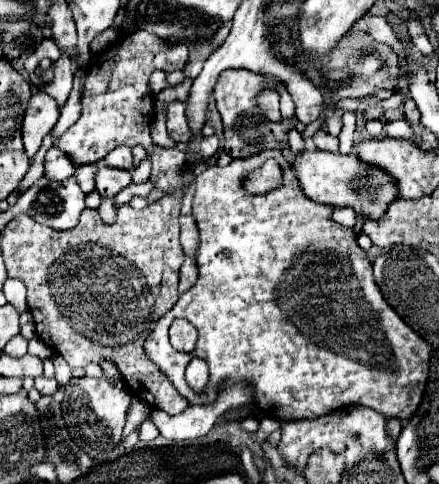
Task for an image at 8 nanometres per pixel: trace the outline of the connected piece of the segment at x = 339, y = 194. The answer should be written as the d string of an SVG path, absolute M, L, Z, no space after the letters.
M304 151L294 161L294 171L300 181L304 195L316 203L330 205L330 207L352 207L356 215L366 219L380 219L386 213L386 207L398 199L398 191L394 191L394 183L390 183L390 175L384 171L372 171L366 175L366 169L354 169L354 155L340 155L340 153L326 153L326 151Z

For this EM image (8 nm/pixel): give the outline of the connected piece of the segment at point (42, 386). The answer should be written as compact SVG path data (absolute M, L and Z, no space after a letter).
M38 377L34 381L34 387L40 391L40 395L54 395L58 389L58 383L54 379L46 379L46 377Z

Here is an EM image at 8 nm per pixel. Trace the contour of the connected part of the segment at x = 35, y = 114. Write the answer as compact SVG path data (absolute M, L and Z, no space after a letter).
M42 91L34 93L32 99L28 101L24 121L22 121L22 141L24 141L26 155L30 159L40 149L44 135L48 135L52 131L52 127L56 125L58 113L60 113L60 109L58 109L56 101L50 99L50 95L46 95Z

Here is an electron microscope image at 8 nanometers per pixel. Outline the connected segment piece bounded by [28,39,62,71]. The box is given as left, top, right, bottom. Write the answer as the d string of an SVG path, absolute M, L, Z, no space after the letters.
M44 39L44 41L40 43L40 47L36 49L36 59L32 59L28 67L32 67L30 71L34 71L42 59L50 59L50 61L54 63L54 61L58 61L60 55L62 55L62 53L60 53L60 49L56 47L56 43L54 43L52 39Z

